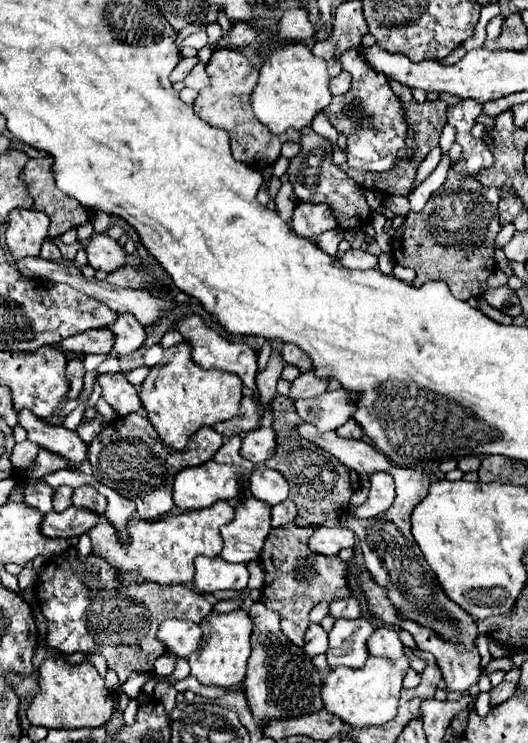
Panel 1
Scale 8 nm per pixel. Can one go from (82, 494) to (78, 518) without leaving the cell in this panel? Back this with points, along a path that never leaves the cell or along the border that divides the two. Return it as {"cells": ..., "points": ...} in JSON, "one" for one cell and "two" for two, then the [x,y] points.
{"cells":"two","points":[[73,506],[75,506],[75,508],[84,508],[89,510],[89,512],[97,513],[97,516],[99,518]]}

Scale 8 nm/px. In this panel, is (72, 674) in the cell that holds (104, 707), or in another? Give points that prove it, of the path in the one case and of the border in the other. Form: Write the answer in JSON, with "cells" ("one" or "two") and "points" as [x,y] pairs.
{"cells":"one","points":[[89,693]]}

